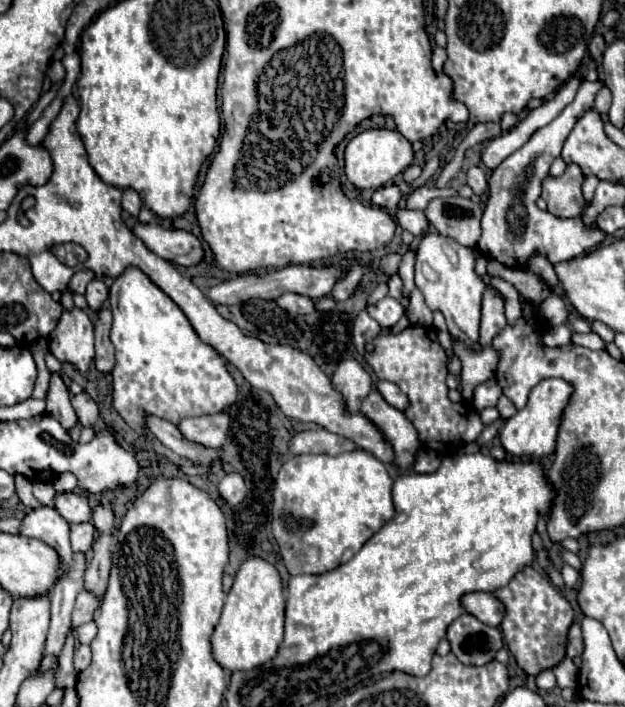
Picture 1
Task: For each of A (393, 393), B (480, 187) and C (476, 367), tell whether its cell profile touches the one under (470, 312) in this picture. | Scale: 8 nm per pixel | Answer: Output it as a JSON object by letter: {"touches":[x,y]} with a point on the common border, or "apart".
{"A":"apart","B":"apart","C":{"touches":[468,346]}}

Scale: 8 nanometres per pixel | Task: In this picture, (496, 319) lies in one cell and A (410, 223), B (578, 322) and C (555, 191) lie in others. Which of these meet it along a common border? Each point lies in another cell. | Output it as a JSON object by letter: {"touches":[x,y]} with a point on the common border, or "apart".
{"A":"apart","B":"apart","C":"apart"}

